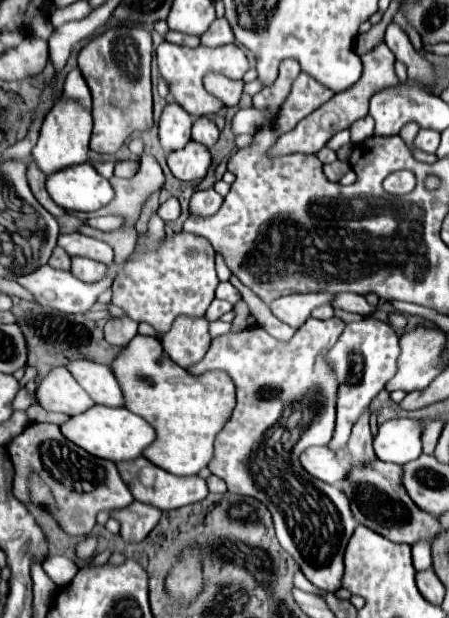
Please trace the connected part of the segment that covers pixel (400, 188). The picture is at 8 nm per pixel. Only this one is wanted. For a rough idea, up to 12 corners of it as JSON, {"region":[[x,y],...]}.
{"region":[[409,170],[385,178],[389,194],[409,194],[415,188],[415,176]]}

